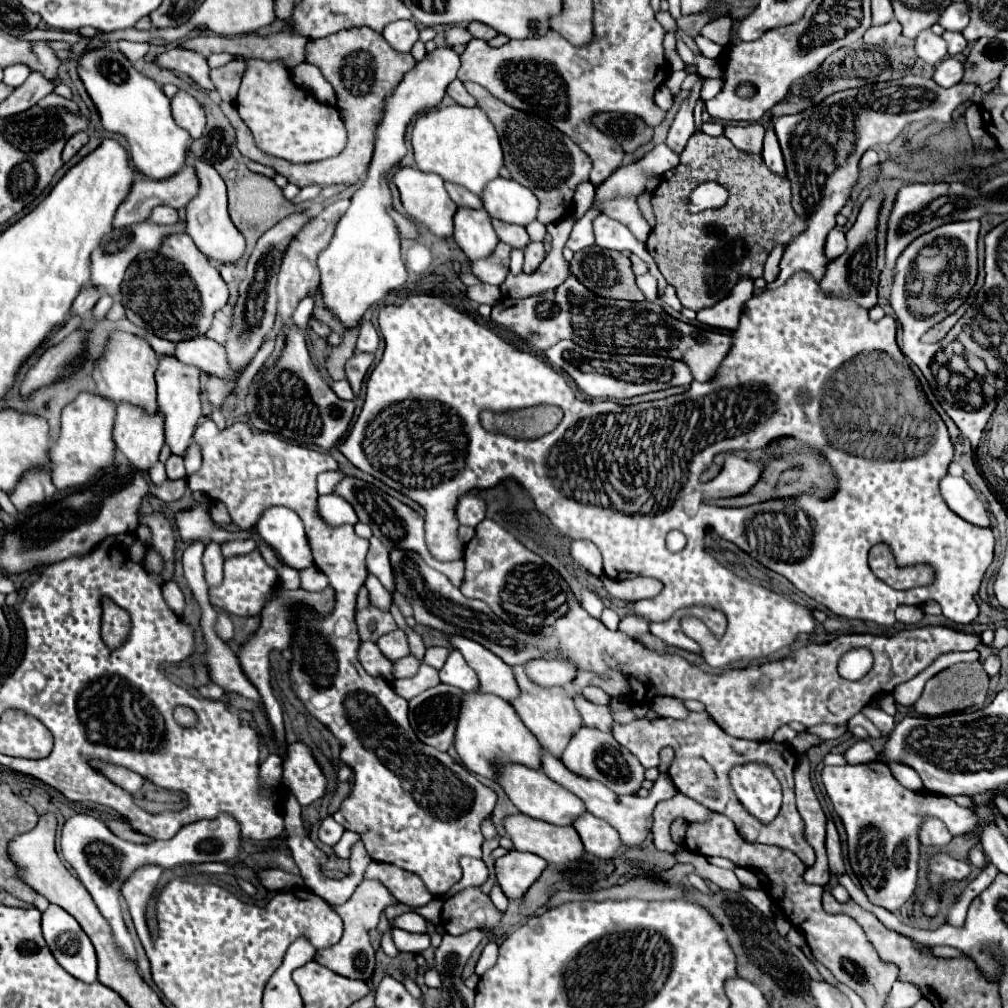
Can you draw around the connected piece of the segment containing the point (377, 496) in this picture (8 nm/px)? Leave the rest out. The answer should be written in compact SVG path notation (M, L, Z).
M345 477L345 479L337 485L335 493L341 495L343 499L347 499L347 501L353 505L353 509L355 509L359 521L361 521L361 523L367 523L367 525L373 529L373 535L375 535L377 539L381 539L385 547L389 547L389 549L415 551L415 553L419 553L419 555L427 561L429 567L433 567L433 569L445 573L445 575L451 579L451 583L455 583L457 587L463 583L463 577L465 577L465 561L461 561L461 559L459 559L459 561L451 561L451 563L437 561L437 559L427 551L427 545L425 545L423 517L421 517L419 513L415 513L411 507L407 507L405 503L397 501L395 497L383 493L383 491L377 489L375 485L365 483L365 481L361 481L361 479L355 479L355 477Z

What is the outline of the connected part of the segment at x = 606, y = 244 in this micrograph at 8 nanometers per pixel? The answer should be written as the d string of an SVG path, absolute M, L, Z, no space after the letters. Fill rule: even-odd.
M597 215L593 219L593 231L595 231L595 243L603 249L615 249L615 251L631 251L644 260L649 267L649 272L658 280L659 291L667 285L664 277L657 268L656 263L646 249L645 243L637 241L633 233L619 221L607 217L607 215Z

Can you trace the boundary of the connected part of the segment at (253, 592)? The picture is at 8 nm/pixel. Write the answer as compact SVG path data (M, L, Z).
M253 551L251 555L225 559L225 579L219 587L209 589L209 599L220 611L237 611L237 615L241 617L251 617L251 615L261 615L267 595L277 587L279 587L277 571L265 563L259 551Z

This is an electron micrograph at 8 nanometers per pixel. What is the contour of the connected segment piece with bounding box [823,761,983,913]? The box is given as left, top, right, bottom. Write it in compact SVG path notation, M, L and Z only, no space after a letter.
M863 763L825 767L823 785L847 829L849 861L853 873L861 881L867 899L891 913L913 895L917 883L919 861L919 837L917 829L925 815L939 817L951 835L963 835L983 823L975 813L959 807L953 799L937 793L915 793L895 781L885 763Z

